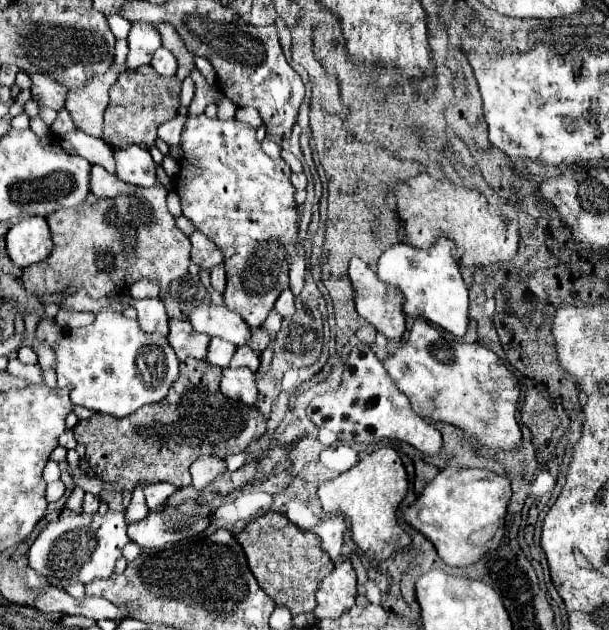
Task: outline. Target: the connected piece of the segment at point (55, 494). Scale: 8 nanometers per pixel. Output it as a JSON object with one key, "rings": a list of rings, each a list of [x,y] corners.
{"rings":[[[55,481],[55,483],[47,485],[45,499],[47,499],[47,503],[55,503],[55,501],[59,501],[63,497],[63,493],[65,493],[65,485],[61,481]]]}

